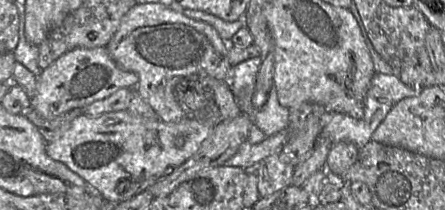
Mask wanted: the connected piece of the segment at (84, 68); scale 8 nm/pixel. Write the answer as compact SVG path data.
M106 47L76 48L40 71L31 109L52 119L109 97L121 88L135 88L138 81L137 74L117 66Z

